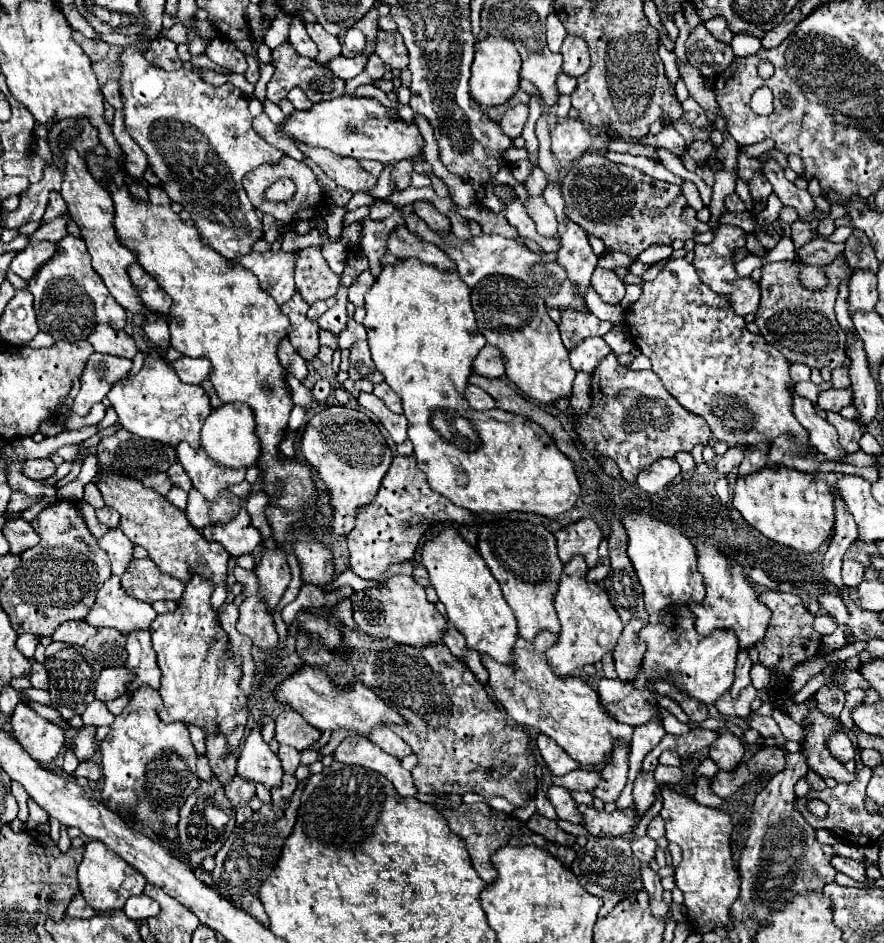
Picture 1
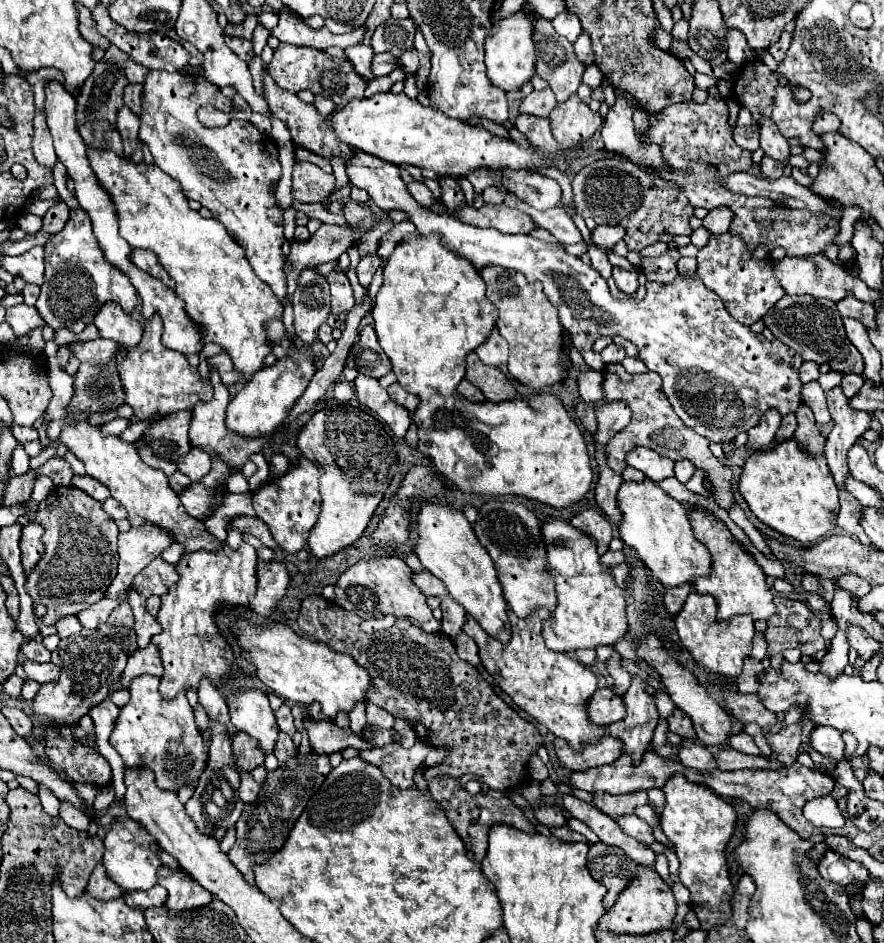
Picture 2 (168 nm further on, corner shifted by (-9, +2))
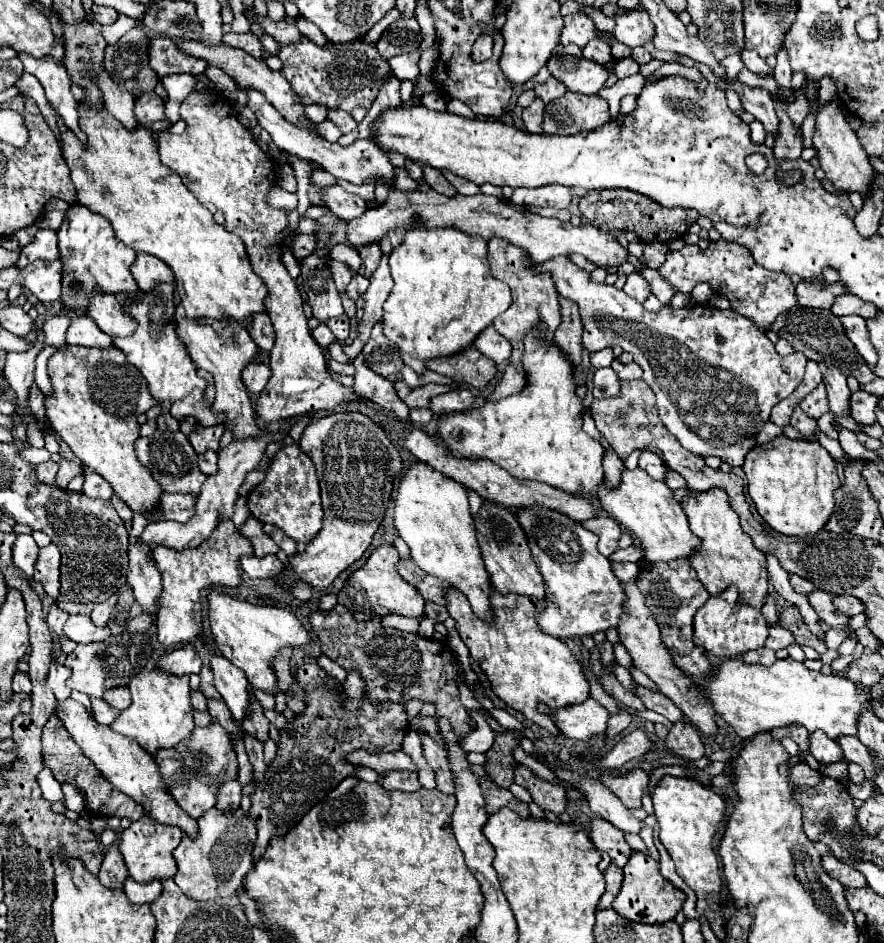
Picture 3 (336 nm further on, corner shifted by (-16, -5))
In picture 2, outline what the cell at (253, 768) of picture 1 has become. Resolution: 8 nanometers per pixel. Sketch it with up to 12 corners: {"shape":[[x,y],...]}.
{"shape":[[267,695],[227,697],[231,723],[273,751],[279,731]]}

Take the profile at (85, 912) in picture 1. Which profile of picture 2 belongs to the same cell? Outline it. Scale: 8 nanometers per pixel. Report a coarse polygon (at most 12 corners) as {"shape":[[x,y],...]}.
{"shape":[[103,863],[93,869],[87,891],[103,901],[123,893],[109,881]]}

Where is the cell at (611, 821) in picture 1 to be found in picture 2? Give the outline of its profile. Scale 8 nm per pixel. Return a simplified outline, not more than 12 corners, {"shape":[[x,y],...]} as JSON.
{"shape":[[645,791],[609,795],[595,793],[593,803],[603,813],[631,815],[647,803]]}

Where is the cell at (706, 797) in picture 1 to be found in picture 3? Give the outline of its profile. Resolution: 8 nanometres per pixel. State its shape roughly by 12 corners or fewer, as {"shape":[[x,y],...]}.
{"shape":[[688,722],[674,724],[666,736],[672,754],[698,760],[704,756],[700,734]]}

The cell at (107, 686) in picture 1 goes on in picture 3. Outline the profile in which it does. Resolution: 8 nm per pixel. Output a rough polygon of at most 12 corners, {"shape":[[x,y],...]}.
{"shape":[[194,646],[160,656],[156,668],[174,676],[200,672]]}

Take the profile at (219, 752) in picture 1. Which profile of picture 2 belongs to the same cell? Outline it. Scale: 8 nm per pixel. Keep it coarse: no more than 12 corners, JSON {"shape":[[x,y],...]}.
{"shape":[[207,677],[197,689],[199,703],[207,715],[229,727],[237,729],[229,721],[229,709],[223,695]]}

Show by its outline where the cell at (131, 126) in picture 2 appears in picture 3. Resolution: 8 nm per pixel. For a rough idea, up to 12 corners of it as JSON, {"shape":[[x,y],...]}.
{"shape":[[106,70],[96,82],[104,104],[126,130],[136,132],[134,96],[114,84]]}

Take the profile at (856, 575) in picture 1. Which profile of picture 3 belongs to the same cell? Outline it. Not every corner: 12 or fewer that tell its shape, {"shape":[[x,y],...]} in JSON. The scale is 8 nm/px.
{"shape":[[832,596],[836,610],[856,616],[866,610],[856,596]]}

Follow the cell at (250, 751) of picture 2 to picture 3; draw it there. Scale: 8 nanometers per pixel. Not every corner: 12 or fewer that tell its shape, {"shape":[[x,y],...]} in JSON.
{"shape":[[262,706],[252,720],[244,720],[244,730],[260,742],[268,742],[270,722]]}

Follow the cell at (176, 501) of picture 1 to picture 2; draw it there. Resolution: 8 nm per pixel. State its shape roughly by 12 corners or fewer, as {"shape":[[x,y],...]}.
{"shape":[[175,471],[169,477],[169,487],[175,493],[189,487],[189,477],[181,471]]}

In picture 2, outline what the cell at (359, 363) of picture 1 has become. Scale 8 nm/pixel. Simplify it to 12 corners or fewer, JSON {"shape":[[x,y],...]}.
{"shape":[[363,327],[353,345],[355,369],[383,377],[393,369],[375,329]]}

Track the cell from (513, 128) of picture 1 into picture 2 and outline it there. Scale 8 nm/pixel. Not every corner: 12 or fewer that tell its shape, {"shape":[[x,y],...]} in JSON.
{"shape":[[547,87],[529,93],[521,113],[547,117],[557,105],[555,93]]}

